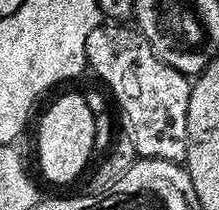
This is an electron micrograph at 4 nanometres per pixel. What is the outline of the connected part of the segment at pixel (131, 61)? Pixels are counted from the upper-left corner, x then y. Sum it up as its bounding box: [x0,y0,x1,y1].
[85,22,192,164]

